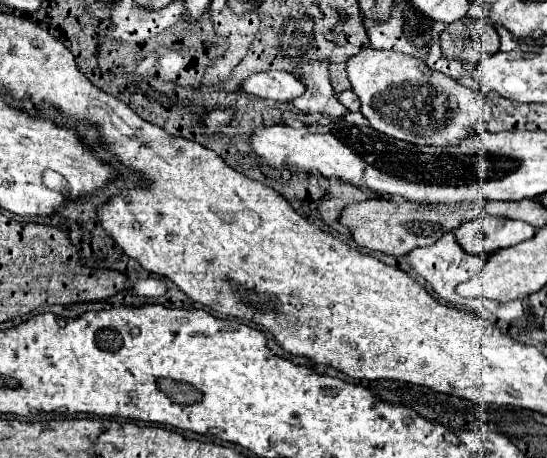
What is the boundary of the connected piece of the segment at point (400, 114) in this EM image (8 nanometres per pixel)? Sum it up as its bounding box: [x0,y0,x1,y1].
[346,47,490,145]

